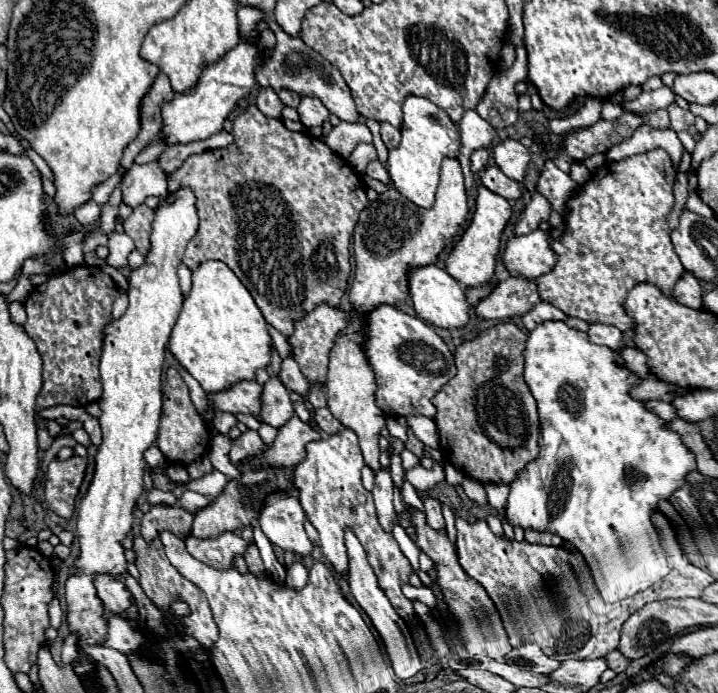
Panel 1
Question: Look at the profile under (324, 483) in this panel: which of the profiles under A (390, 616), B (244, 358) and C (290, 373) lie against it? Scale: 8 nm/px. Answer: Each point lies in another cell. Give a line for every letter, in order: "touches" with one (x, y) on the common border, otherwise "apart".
A: touches (372, 569)
B: apart
C: apart

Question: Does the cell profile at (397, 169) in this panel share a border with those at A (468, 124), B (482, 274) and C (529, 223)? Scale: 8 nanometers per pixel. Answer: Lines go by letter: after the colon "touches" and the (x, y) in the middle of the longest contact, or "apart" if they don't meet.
A: touches (459, 140)
B: apart
C: apart

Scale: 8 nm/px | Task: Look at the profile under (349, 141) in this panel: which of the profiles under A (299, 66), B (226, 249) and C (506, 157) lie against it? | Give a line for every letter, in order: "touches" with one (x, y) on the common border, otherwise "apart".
A: touches (349, 121)
B: touches (332, 149)
C: apart

